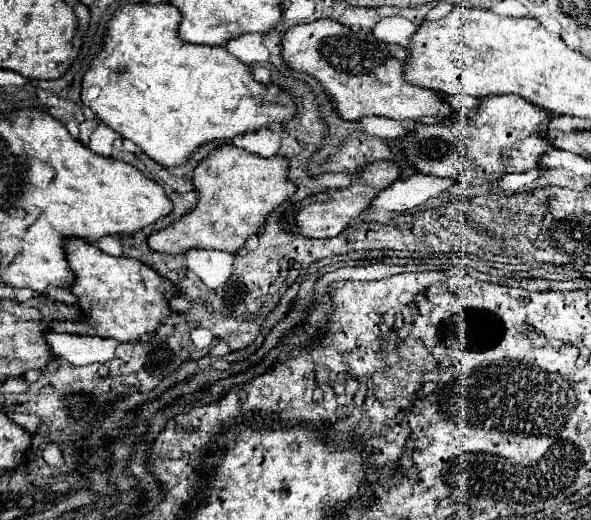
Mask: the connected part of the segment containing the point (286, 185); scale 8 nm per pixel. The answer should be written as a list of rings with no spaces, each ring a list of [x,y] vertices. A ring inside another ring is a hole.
[[[235,145],[215,147],[193,171],[197,203],[181,219],[147,237],[153,251],[181,255],[187,249],[221,249],[237,253],[249,235],[255,235],[265,217],[291,197],[295,185],[287,181],[287,161],[275,155],[271,159],[251,155]]]

